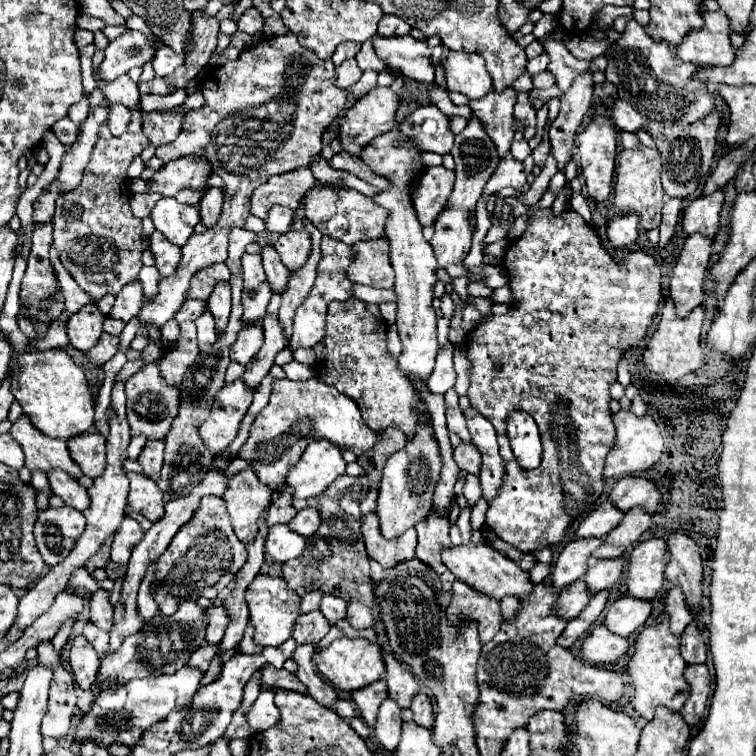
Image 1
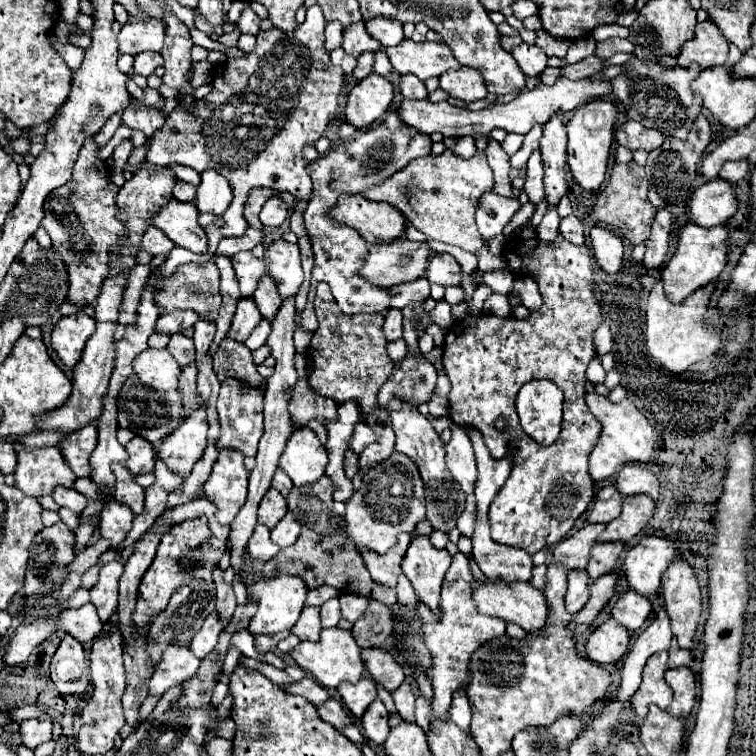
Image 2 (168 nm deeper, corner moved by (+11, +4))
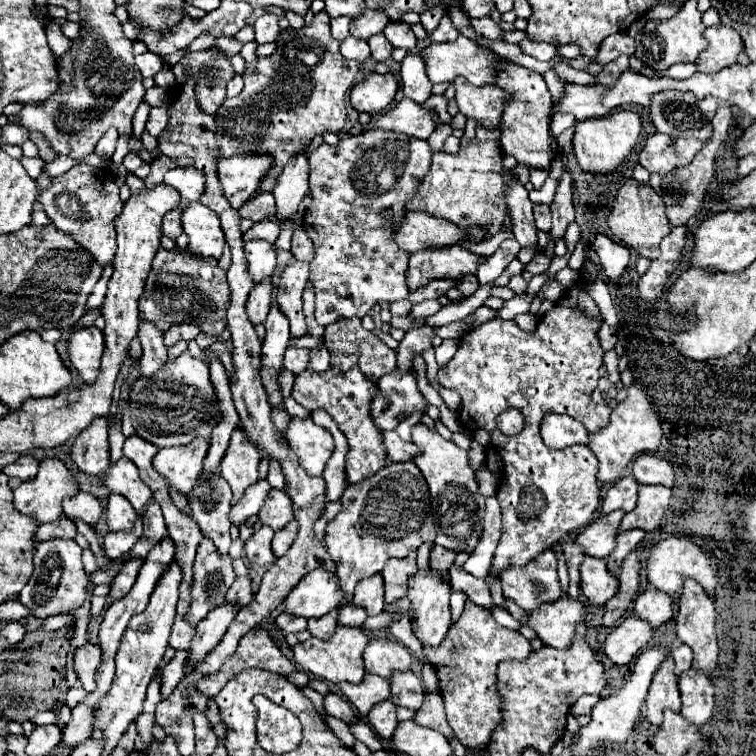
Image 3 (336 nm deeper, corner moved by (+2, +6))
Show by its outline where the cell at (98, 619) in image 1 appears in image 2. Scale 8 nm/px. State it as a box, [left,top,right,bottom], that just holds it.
[91,560,123,624]

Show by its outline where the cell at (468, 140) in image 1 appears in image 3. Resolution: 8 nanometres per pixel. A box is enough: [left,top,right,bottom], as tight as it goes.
[458,276,480,296]

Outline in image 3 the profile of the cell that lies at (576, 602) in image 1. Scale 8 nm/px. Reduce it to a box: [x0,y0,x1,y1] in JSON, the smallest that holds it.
[580,556,618,606]

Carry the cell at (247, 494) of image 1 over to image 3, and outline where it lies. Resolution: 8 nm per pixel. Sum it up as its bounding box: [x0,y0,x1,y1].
[220,426,260,502]

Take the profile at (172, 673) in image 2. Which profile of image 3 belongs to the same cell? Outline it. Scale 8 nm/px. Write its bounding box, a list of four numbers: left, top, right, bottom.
[188,600,240,668]

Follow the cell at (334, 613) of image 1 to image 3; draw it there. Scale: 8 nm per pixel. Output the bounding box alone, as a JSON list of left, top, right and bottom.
[338,604,366,626]

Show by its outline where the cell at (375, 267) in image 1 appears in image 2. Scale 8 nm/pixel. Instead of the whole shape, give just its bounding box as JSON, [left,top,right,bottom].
[361,240,431,288]

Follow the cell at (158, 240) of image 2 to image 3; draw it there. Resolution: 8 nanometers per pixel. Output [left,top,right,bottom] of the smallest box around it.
[162,204,184,240]

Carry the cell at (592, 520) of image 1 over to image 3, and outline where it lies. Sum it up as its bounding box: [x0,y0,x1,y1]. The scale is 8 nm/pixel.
[602,476,638,514]

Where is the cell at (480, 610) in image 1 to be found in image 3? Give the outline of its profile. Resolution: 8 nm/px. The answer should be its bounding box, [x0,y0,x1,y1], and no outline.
[424,602,532,748]

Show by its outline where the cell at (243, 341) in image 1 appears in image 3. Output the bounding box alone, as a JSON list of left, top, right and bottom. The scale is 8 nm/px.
[246,278,272,324]

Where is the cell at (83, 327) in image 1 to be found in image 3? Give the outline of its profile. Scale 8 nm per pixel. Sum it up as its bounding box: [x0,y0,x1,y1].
[68,326,104,384]

